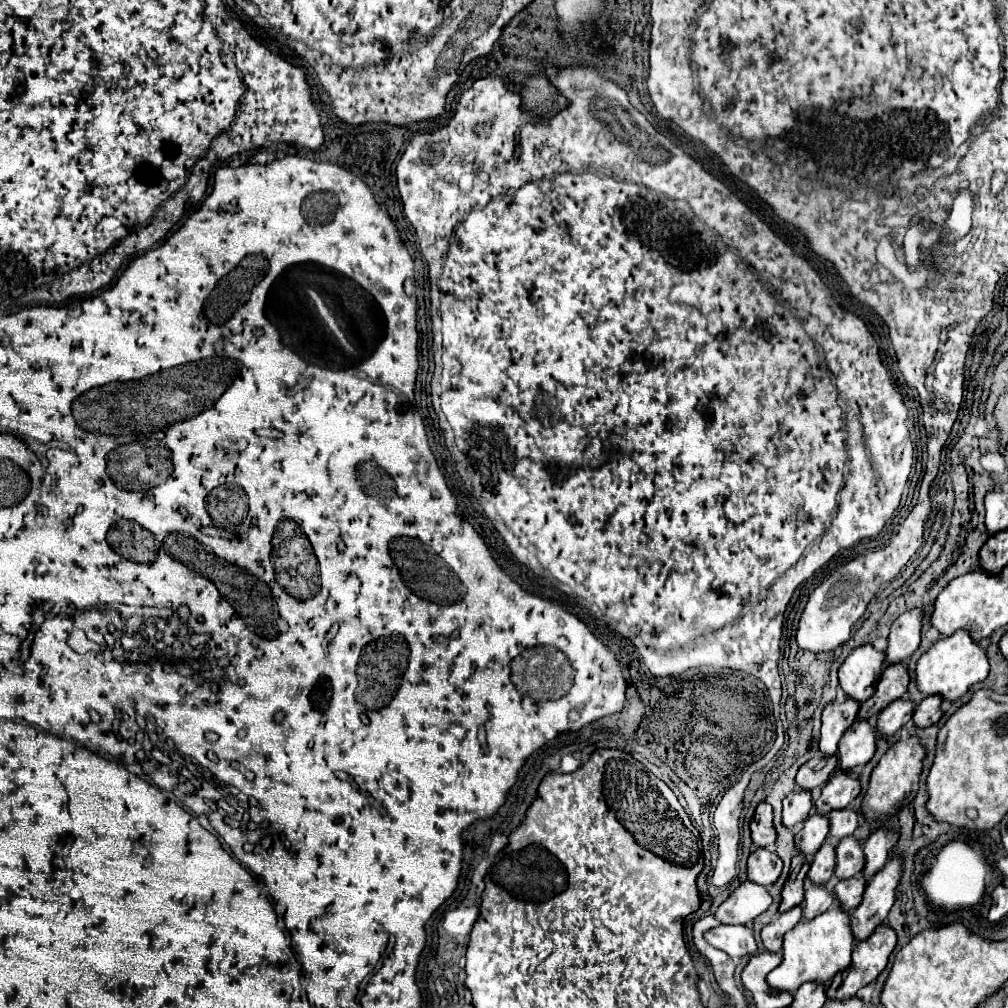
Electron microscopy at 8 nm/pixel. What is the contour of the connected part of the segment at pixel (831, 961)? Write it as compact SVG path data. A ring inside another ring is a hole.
M834 905L830 911L824 911L812 921L800 921L794 929L784 935L784 953L782 963L768 973L768 985L778 991L794 993L806 981L830 981L838 971L850 965L850 953L854 949L854 935L850 931L850 915Z

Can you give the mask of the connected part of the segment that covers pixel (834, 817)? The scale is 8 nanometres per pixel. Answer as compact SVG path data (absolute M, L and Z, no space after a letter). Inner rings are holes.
M846 807L846 809L838 809L828 813L830 817L830 839L832 841L840 841L848 835L854 833L854 829L858 827L858 811L854 807Z

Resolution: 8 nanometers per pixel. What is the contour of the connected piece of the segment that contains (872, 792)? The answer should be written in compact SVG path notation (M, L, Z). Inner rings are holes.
M916 737L900 739L882 755L882 759L878 761L878 765L872 771L868 793L862 801L862 811L868 821L892 815L894 811L900 809L900 805L904 805L912 799L912 793L918 791L918 779L922 773L924 757L926 757L926 747Z

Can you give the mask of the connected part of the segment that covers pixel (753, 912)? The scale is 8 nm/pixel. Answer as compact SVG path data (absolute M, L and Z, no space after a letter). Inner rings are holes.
M744 881L716 911L716 919L724 925L748 925L772 905L766 887Z

